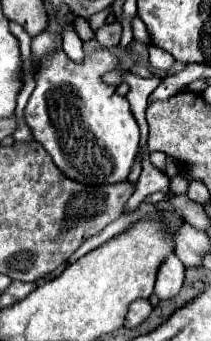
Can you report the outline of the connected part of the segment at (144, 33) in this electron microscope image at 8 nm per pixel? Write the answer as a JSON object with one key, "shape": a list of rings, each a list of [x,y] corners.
{"shape":[[[138,16],[132,20],[132,29],[135,40],[141,43],[146,43],[146,45],[151,44],[151,38],[149,32],[146,29],[145,24]]]}

